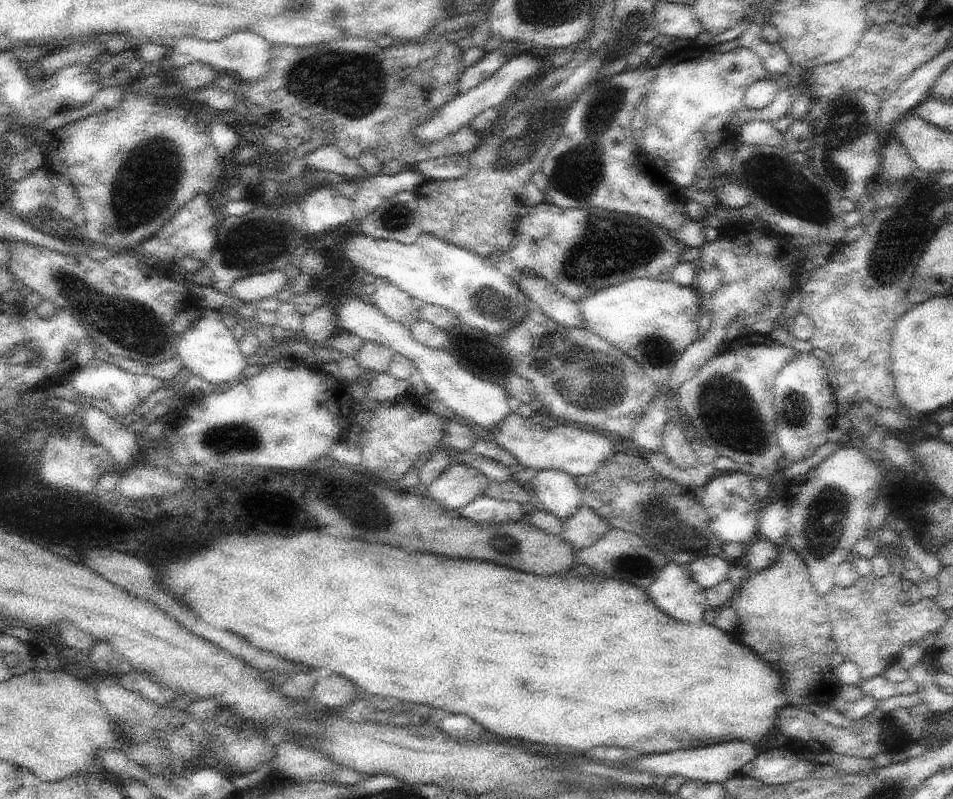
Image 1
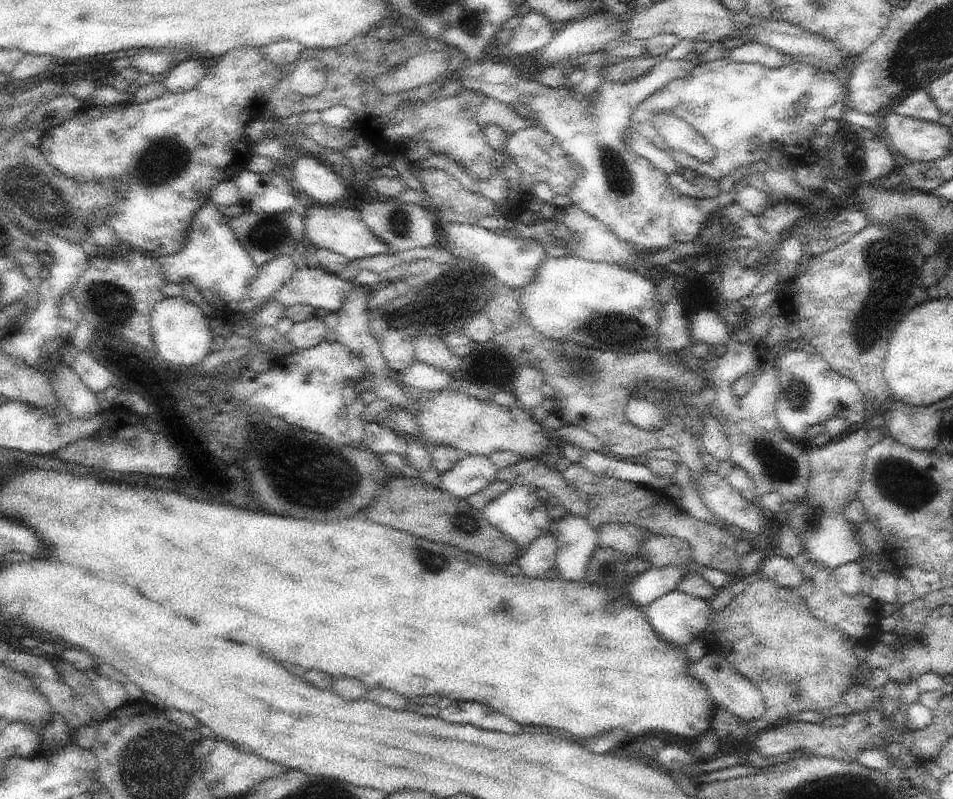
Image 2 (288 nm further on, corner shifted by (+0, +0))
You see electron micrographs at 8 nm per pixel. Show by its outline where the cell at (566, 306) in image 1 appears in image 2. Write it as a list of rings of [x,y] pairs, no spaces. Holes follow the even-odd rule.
[[[449,224],[449,226],[443,226],[441,230],[449,244],[449,248],[445,248],[445,250],[451,256],[485,266],[499,284],[519,290],[519,292],[529,288],[529,284],[537,278],[541,262],[545,262],[545,258],[547,258],[545,250],[535,240],[521,240],[521,238],[511,240],[511,238],[497,236],[481,226],[467,226],[467,224]]]

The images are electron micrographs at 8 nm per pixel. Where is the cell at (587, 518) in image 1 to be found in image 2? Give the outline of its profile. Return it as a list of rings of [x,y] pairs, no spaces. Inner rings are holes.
[[[601,524],[595,528],[599,538],[599,548],[613,548],[623,556],[635,556],[641,550],[645,528],[633,524]]]

